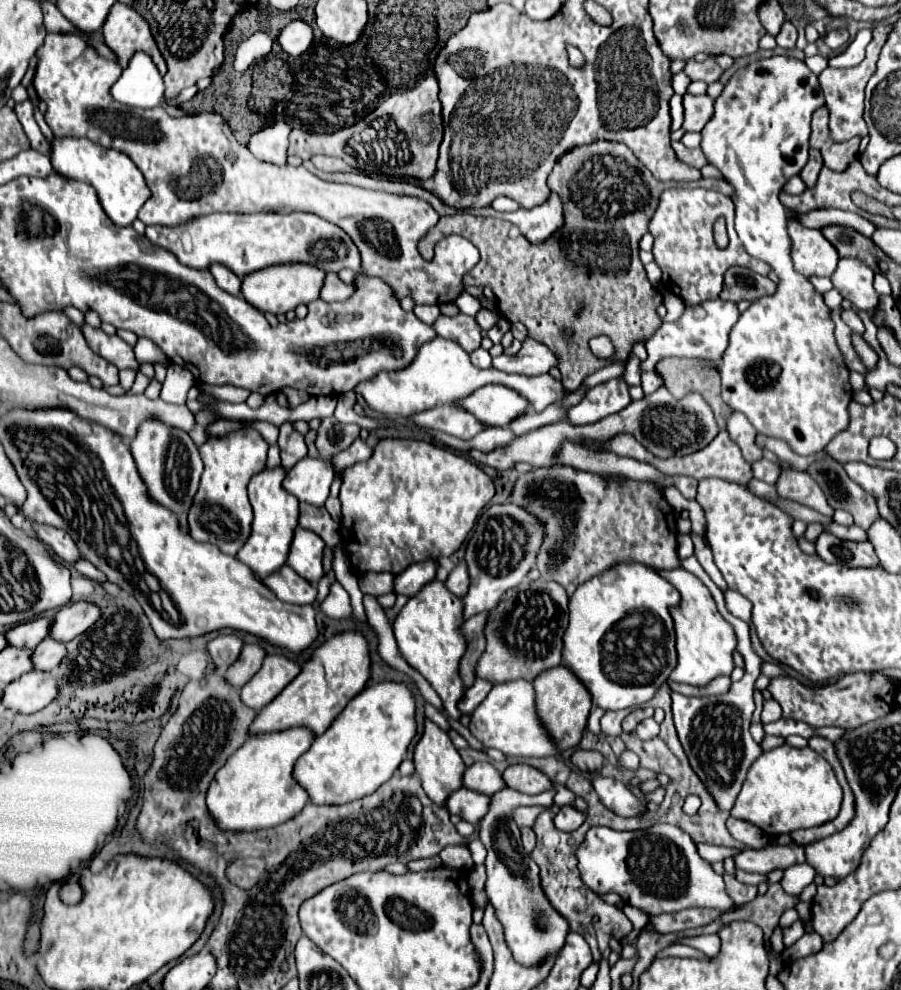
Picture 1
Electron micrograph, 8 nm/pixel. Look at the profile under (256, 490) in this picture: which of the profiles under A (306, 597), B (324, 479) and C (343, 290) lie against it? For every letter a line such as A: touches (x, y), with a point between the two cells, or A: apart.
A: touches (274, 572)
B: touches (287, 491)
C: apart

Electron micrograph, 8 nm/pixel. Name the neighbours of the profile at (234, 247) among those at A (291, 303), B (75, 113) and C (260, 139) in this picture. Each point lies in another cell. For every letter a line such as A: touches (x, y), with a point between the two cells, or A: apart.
A: touches (286, 264)
B: touches (272, 212)
C: apart

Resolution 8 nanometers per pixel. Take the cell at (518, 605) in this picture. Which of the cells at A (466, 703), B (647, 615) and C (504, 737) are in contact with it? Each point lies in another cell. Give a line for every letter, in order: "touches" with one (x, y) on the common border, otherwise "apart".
A: touches (485, 680)
B: touches (564, 631)
C: touches (513, 680)

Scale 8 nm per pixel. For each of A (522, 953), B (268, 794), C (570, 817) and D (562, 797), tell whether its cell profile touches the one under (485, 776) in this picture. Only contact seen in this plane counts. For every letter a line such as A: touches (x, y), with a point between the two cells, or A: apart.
A: touches (498, 790)
B: apart
C: apart
D: apart

